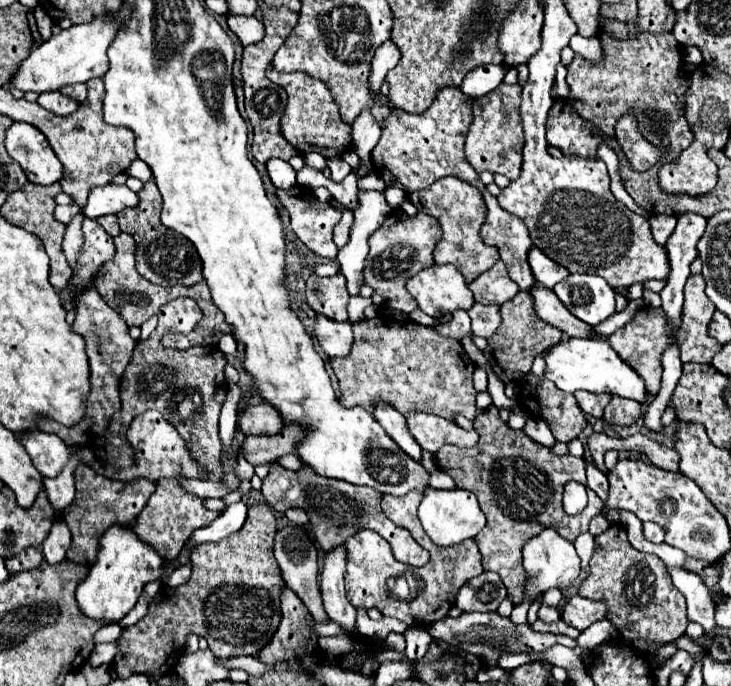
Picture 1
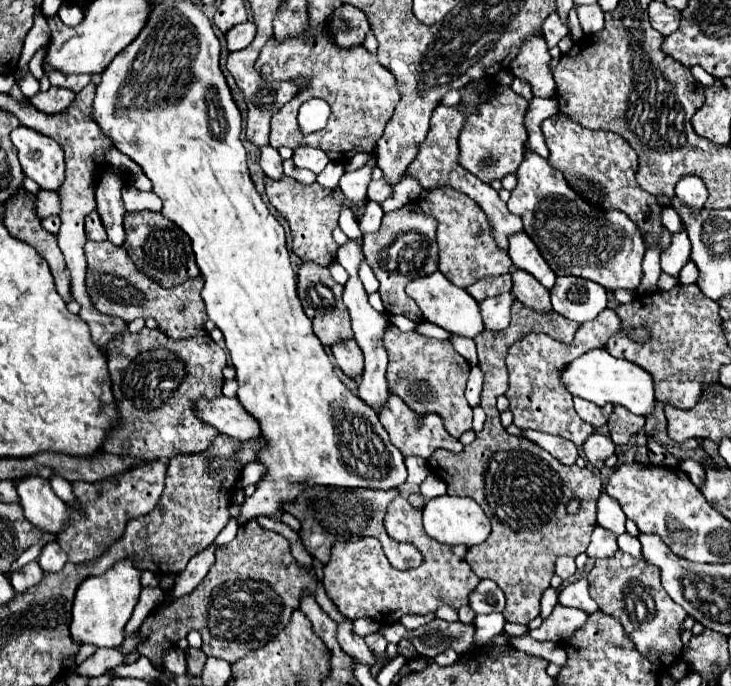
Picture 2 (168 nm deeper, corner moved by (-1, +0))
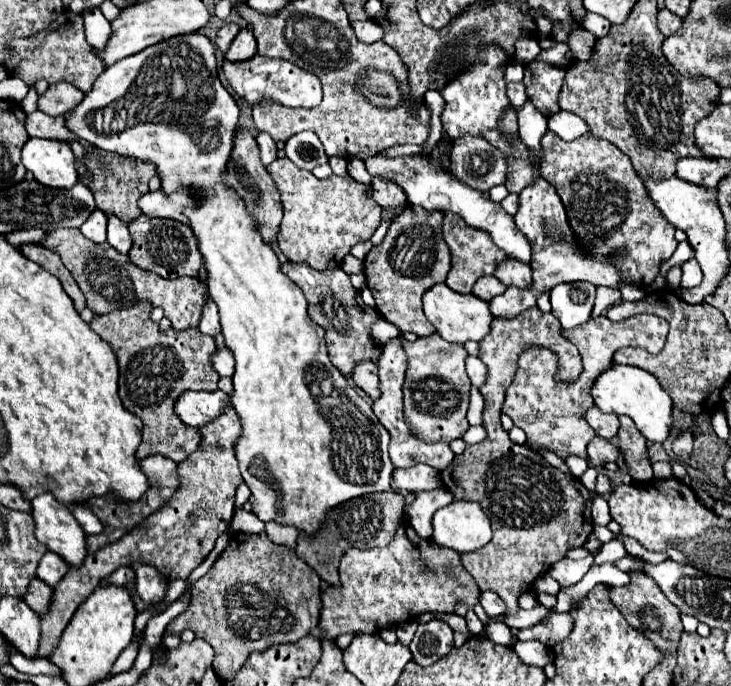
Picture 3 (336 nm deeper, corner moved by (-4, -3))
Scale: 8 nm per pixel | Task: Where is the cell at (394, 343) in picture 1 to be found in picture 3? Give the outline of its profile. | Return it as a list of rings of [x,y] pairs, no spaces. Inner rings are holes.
[[[439,333],[417,337],[415,341],[405,341],[403,347],[409,357],[403,385],[407,423],[421,439],[427,441],[451,443],[453,439],[459,439],[469,429],[465,413],[469,407],[471,383],[465,373],[465,347],[445,341]]]

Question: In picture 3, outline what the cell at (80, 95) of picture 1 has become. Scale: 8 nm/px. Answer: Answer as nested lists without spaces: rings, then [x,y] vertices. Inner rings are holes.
[[[63,11],[51,27],[31,35],[29,39],[13,39],[9,47],[9,57],[3,61],[3,67],[11,77],[19,77],[27,85],[35,85],[39,79],[45,79],[47,83],[67,81],[87,93],[105,69],[103,61],[91,53],[91,45],[85,41],[83,17],[71,11]]]

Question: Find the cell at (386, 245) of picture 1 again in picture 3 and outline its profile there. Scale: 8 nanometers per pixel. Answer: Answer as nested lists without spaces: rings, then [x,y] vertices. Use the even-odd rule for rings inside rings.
[[[407,205],[405,211],[387,229],[383,243],[373,247],[365,257],[367,287],[371,289],[371,293],[377,301],[377,309],[389,323],[393,323],[403,333],[413,331],[421,337],[435,333],[435,325],[431,321],[427,321],[425,313],[423,313],[421,297],[423,297],[423,291],[429,291],[433,285],[443,283],[447,279],[447,273],[449,273],[449,247],[441,237],[441,223],[443,223],[443,213],[427,211],[427,209],[415,207],[415,205]]]

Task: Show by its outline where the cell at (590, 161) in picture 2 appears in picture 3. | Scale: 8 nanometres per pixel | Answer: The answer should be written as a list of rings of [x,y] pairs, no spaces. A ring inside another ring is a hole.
[[[547,131],[541,139],[539,173],[549,181],[561,197],[571,231],[581,249],[597,261],[617,257],[615,267],[625,283],[649,287],[665,263],[677,249],[675,227],[655,211],[651,199],[643,191],[643,181],[635,173],[631,159],[613,143],[593,135],[583,135],[571,143]]]

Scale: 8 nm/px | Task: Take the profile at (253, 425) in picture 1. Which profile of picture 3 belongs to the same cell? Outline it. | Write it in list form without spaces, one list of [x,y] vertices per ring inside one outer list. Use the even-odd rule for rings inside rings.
[[[221,389],[217,391],[183,391],[175,401],[175,415],[185,425],[199,427],[215,419],[221,409],[227,405],[229,395]]]

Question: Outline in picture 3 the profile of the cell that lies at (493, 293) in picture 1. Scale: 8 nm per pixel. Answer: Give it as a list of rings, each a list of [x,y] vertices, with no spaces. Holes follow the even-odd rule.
[[[485,275],[485,277],[481,277],[481,279],[475,283],[473,293],[475,293],[479,299],[483,299],[483,301],[491,301],[493,297],[501,295],[505,289],[507,289],[507,287],[505,287],[499,279],[495,279],[493,275]]]

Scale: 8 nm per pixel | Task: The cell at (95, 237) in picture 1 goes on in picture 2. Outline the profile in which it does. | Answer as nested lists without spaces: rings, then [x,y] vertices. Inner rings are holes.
[[[92,212],[86,220],[86,236],[88,240],[94,240],[94,242],[102,242],[106,240],[106,232],[104,232],[104,224],[98,216],[98,212]]]

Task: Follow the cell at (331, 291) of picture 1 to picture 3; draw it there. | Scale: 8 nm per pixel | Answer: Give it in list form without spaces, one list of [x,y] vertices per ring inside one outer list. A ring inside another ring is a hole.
[[[281,263],[281,271],[303,291],[309,301],[307,313],[311,321],[325,329],[325,341],[329,349],[331,363],[345,375],[353,375],[353,367],[361,361],[377,361],[381,357],[381,349],[371,339],[371,325],[381,317],[377,309],[365,307],[361,293],[351,285],[349,275],[343,269],[331,271],[315,271],[307,263]]]

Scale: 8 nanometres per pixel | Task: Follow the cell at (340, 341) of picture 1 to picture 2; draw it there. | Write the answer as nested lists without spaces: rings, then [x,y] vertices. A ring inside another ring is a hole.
[[[346,338],[346,340],[340,340],[340,342],[332,344],[332,354],[334,354],[334,360],[336,360],[338,368],[346,376],[358,378],[362,374],[364,358],[362,358],[362,350],[360,350],[360,346],[356,344],[354,338]]]

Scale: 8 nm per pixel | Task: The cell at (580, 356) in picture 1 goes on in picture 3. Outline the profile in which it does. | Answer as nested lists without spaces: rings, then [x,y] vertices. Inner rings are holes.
[[[611,365],[611,369],[607,369],[603,375],[599,375],[599,379],[595,381],[593,389],[591,389],[593,401],[595,405],[603,411],[603,413],[615,413],[615,415],[627,415],[635,421],[637,429],[641,431],[641,435],[651,441],[651,443],[663,443],[673,427],[673,401],[671,397],[661,389],[659,381],[643,371],[643,369],[635,369],[629,365]]]

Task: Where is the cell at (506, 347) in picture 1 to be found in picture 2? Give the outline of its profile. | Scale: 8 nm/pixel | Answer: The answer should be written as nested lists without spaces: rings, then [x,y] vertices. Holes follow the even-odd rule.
[[[518,300],[512,304],[512,322],[506,330],[500,332],[488,332],[484,330],[480,336],[474,338],[476,346],[478,346],[478,364],[484,372],[484,390],[482,390],[482,402],[480,406],[486,412],[486,422],[484,428],[476,434],[476,440],[468,446],[464,446],[464,450],[460,454],[448,452],[448,450],[436,450],[430,458],[430,470],[434,476],[438,476],[440,480],[444,480],[448,484],[448,494],[452,496],[470,496],[478,502],[478,506],[486,512],[486,516],[492,522],[492,532],[490,536],[482,542],[476,544],[472,548],[468,548],[466,560],[472,566],[472,570],[476,572],[478,578],[490,578],[494,580],[502,592],[506,594],[506,610],[502,612],[504,618],[508,622],[514,624],[528,624],[532,618],[536,618],[540,614],[540,598],[544,594],[544,590],[550,586],[550,578],[554,576],[554,568],[552,564],[556,562],[556,556],[578,556],[580,552],[584,552],[590,544],[590,536],[592,530],[596,526],[596,502],[598,496],[602,494],[602,482],[598,476],[592,474],[592,470],[588,468],[580,468],[576,464],[566,466],[562,462],[558,462],[552,454],[548,454],[546,450],[542,450],[538,444],[520,438],[520,436],[512,436],[504,430],[504,426],[500,424],[500,412],[496,408],[496,398],[500,394],[506,394],[508,390],[508,368],[506,368],[506,352],[508,348],[524,338],[530,332],[544,332],[550,338],[570,344],[576,330],[580,326],[560,314],[552,314],[552,316],[540,316],[538,312],[532,312],[530,308],[526,308],[524,304],[520,304]],[[578,496],[582,500],[582,508],[578,514],[568,514],[566,512],[566,502]]]

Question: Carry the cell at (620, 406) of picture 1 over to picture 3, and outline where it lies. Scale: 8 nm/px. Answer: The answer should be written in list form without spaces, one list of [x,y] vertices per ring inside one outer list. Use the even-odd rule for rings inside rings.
[[[621,415],[619,421],[621,421],[619,435],[617,435],[619,449],[625,457],[629,473],[633,481],[649,483],[653,479],[653,471],[651,471],[651,461],[647,455],[647,441],[643,439],[643,435],[639,435],[639,429],[635,427],[635,423],[631,423],[631,419]]]

